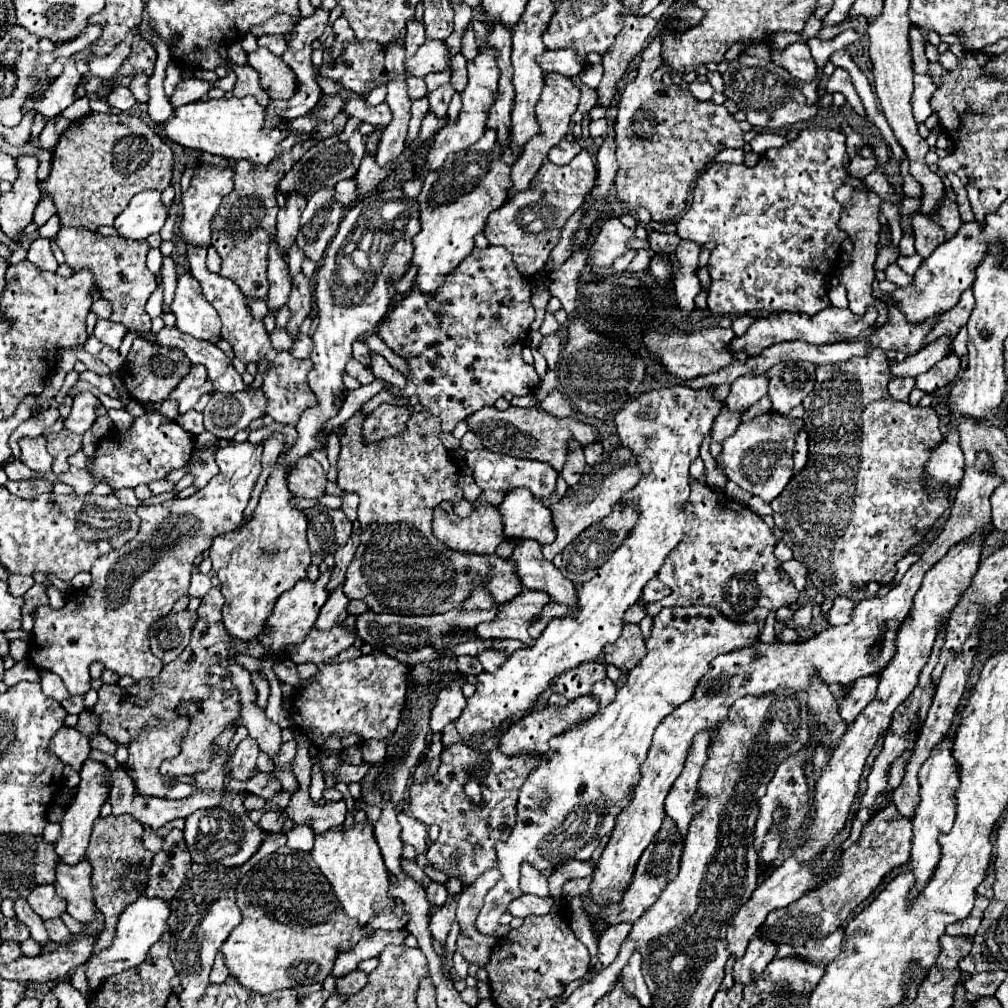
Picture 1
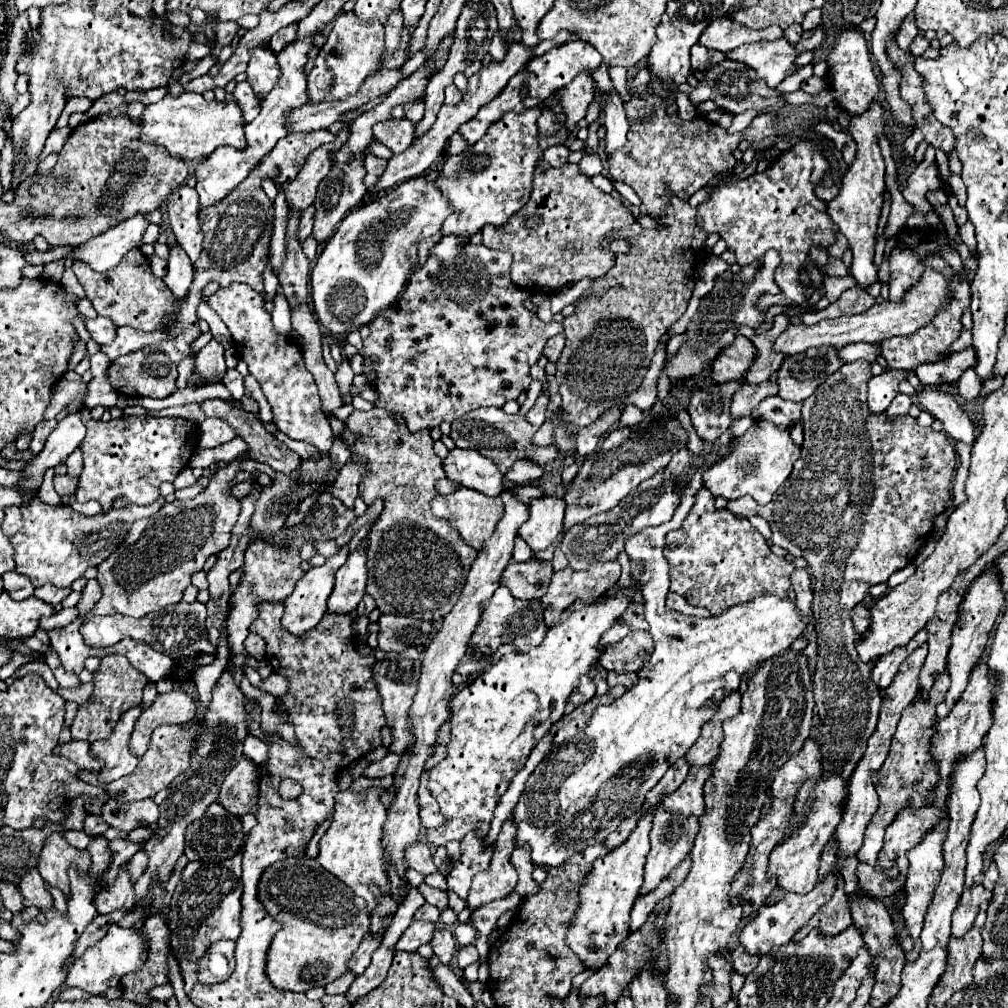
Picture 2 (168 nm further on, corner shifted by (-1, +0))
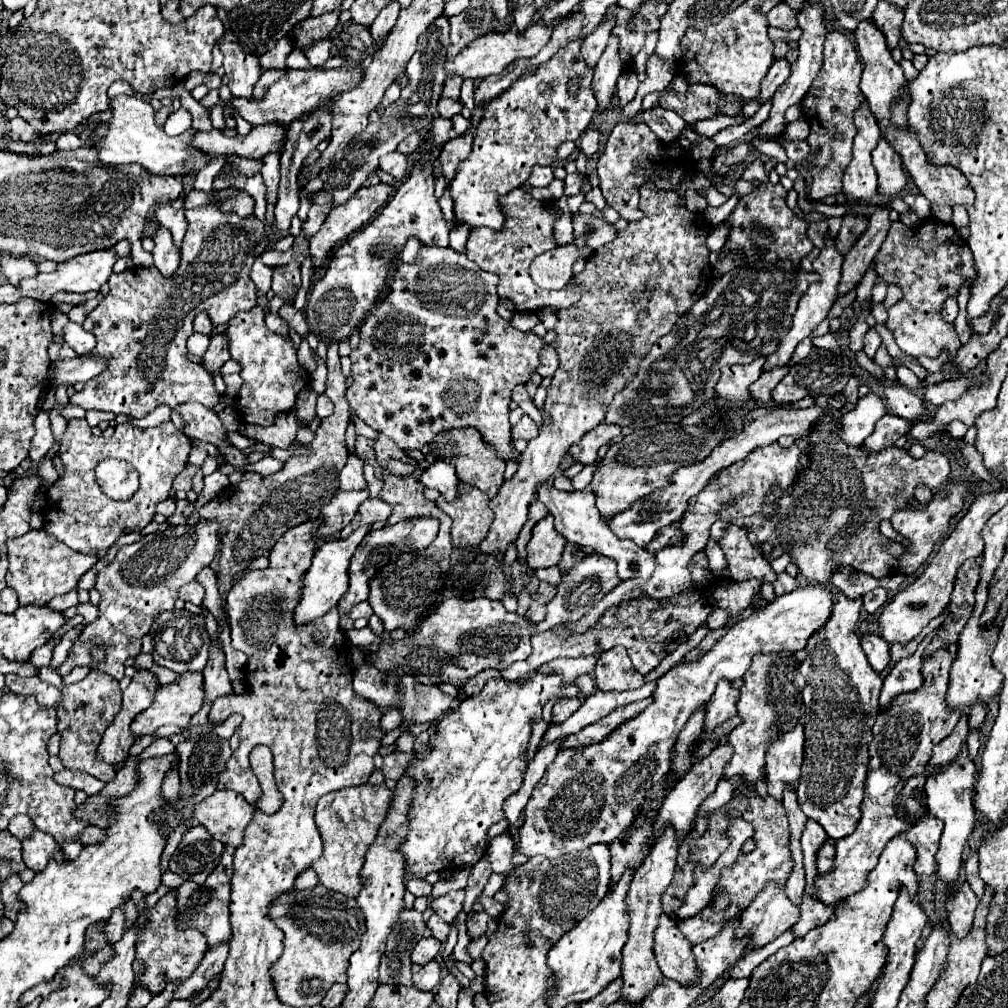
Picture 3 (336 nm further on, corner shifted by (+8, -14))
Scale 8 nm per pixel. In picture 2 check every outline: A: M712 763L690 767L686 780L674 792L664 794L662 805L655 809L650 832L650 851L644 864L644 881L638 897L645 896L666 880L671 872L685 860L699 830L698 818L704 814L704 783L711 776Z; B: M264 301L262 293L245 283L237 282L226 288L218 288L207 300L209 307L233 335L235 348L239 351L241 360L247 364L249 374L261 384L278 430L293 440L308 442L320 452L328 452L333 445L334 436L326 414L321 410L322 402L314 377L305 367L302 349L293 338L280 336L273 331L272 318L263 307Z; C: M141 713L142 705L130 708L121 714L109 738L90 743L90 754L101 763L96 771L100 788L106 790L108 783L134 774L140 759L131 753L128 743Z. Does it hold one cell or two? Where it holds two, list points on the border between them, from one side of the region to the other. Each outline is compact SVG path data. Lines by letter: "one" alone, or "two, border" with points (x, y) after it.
A: one
B: one
C: one

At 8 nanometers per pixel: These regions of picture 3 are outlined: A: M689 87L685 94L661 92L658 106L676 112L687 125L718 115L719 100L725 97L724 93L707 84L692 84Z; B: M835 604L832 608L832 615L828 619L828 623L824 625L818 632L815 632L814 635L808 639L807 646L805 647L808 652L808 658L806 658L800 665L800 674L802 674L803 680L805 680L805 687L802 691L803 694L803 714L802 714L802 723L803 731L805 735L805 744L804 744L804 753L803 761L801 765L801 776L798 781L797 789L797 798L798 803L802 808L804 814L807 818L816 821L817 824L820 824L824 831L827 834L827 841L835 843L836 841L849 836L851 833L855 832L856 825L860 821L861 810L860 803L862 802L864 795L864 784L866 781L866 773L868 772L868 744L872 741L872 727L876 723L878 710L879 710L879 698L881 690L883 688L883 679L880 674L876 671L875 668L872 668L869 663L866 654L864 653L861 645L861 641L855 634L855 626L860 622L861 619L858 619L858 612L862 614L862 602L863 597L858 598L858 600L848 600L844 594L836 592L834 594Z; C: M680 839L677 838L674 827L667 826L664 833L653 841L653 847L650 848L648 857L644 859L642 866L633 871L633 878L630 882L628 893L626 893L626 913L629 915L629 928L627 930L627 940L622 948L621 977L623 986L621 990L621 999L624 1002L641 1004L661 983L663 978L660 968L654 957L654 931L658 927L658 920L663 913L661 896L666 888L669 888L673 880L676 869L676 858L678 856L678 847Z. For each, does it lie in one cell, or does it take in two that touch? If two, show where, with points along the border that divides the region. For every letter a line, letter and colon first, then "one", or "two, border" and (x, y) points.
A: one
B: one
C: one

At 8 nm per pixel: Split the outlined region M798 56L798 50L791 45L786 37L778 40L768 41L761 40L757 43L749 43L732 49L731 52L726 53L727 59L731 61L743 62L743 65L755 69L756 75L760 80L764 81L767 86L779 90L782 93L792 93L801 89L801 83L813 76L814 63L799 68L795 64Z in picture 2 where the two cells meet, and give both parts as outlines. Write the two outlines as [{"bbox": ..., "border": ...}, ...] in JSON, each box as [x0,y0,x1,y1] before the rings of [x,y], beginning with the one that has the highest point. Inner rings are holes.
[{"bbox":[726,37,799,89],"border":[[[786,37],[749,43],[726,53],[727,59],[743,62],[743,65],[755,69],[759,79],[774,89],[784,78],[799,70],[799,66],[795,64],[797,56],[798,50]]]},{"bbox":[776,63,814,93],"border":[[[809,63],[808,65],[799,68],[795,74],[784,78],[783,82],[779,83],[779,86],[776,86],[776,90],[782,93],[792,93],[801,89],[801,83],[805,80],[808,80],[813,76],[813,67],[814,63]]]}]

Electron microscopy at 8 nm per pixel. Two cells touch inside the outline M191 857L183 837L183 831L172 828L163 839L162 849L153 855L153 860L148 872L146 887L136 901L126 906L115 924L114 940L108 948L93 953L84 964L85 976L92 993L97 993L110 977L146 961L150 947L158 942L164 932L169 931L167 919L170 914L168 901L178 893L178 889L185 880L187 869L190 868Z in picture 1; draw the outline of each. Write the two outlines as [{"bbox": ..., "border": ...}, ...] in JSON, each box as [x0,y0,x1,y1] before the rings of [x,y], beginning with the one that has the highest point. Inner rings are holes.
[{"bbox":[142,828,191,902],"border":[[[172,828],[163,839],[162,849],[153,855],[142,897],[161,898],[168,902],[178,893],[190,868],[191,857],[183,831]]]},{"bbox":[84,896,169,993],"border":[[[140,896],[136,901],[126,906],[115,924],[112,944],[100,952],[93,953],[93,956],[90,956],[84,964],[86,967],[85,976],[92,993],[97,993],[113,975],[125,973],[126,970],[133,969],[146,961],[150,947],[158,942],[164,932],[169,931],[169,924],[167,924],[169,914],[168,902],[162,901],[161,898]]]}]

